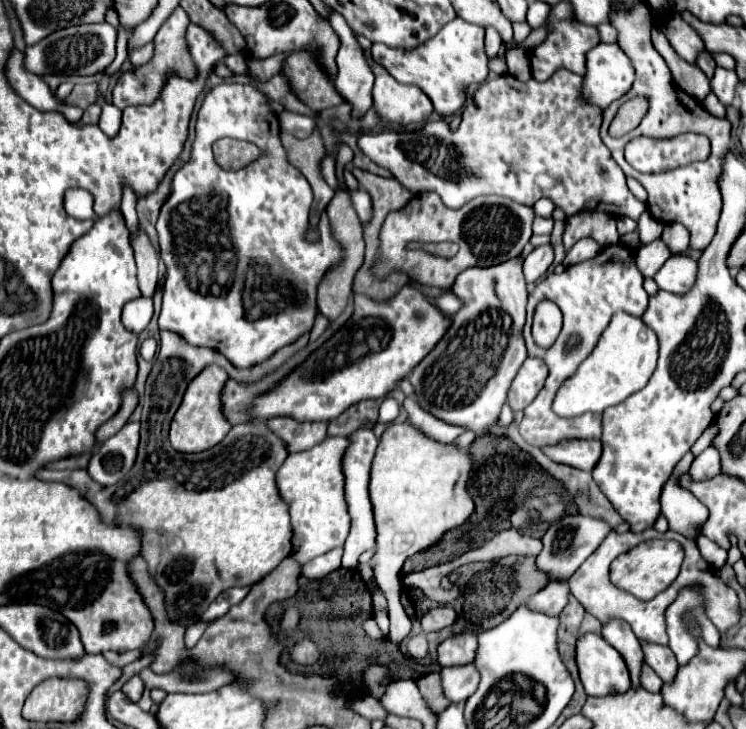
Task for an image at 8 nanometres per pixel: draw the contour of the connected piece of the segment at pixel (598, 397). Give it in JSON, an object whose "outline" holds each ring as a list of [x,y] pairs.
{"outline":[[[623,311],[615,313],[609,327],[603,331],[593,353],[579,365],[577,373],[563,383],[553,401],[553,411],[561,417],[577,417],[587,411],[603,413],[607,407],[619,405],[629,395],[641,391],[655,371],[657,363],[657,335],[643,325],[639,317]]]}

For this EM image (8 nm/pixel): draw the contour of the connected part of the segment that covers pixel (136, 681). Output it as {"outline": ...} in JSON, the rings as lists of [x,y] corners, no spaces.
{"outline":[[[135,675],[133,679],[129,679],[129,681],[125,683],[125,687],[123,687],[123,693],[125,693],[133,703],[137,703],[137,701],[141,699],[141,695],[143,695],[143,681],[141,681],[141,677]]]}

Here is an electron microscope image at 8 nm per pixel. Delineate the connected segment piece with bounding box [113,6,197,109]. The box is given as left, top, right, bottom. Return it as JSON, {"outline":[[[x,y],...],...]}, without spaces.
{"outline":[[[178,6],[171,17],[163,23],[159,33],[155,35],[155,55],[147,65],[135,67],[133,71],[121,73],[115,89],[113,89],[113,105],[119,109],[125,109],[129,105],[151,105],[159,99],[159,93],[163,91],[163,85],[171,75],[175,77],[187,77],[193,79],[197,76],[197,69],[188,51],[185,40],[185,32],[190,19],[185,10]]]}

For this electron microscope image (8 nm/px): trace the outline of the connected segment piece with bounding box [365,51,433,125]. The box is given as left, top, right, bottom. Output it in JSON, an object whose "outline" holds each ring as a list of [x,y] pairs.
{"outline":[[[367,51],[365,53],[373,71],[375,71],[375,87],[373,87],[373,103],[375,103],[375,109],[377,109],[377,115],[387,121],[387,123],[397,123],[397,125],[409,125],[409,123],[425,123],[429,119],[429,115],[433,113],[433,105],[431,105],[431,99],[415,85],[403,85],[403,83],[397,83],[383,67],[379,67],[373,59],[371,59],[371,53]]]}

